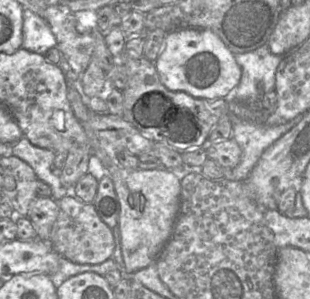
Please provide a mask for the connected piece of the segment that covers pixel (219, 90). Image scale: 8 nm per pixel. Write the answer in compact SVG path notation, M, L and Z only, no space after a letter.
M182 28L166 33L164 45L154 62L162 84L170 91L188 93L194 98L225 98L238 86L242 71L235 54L212 31Z

